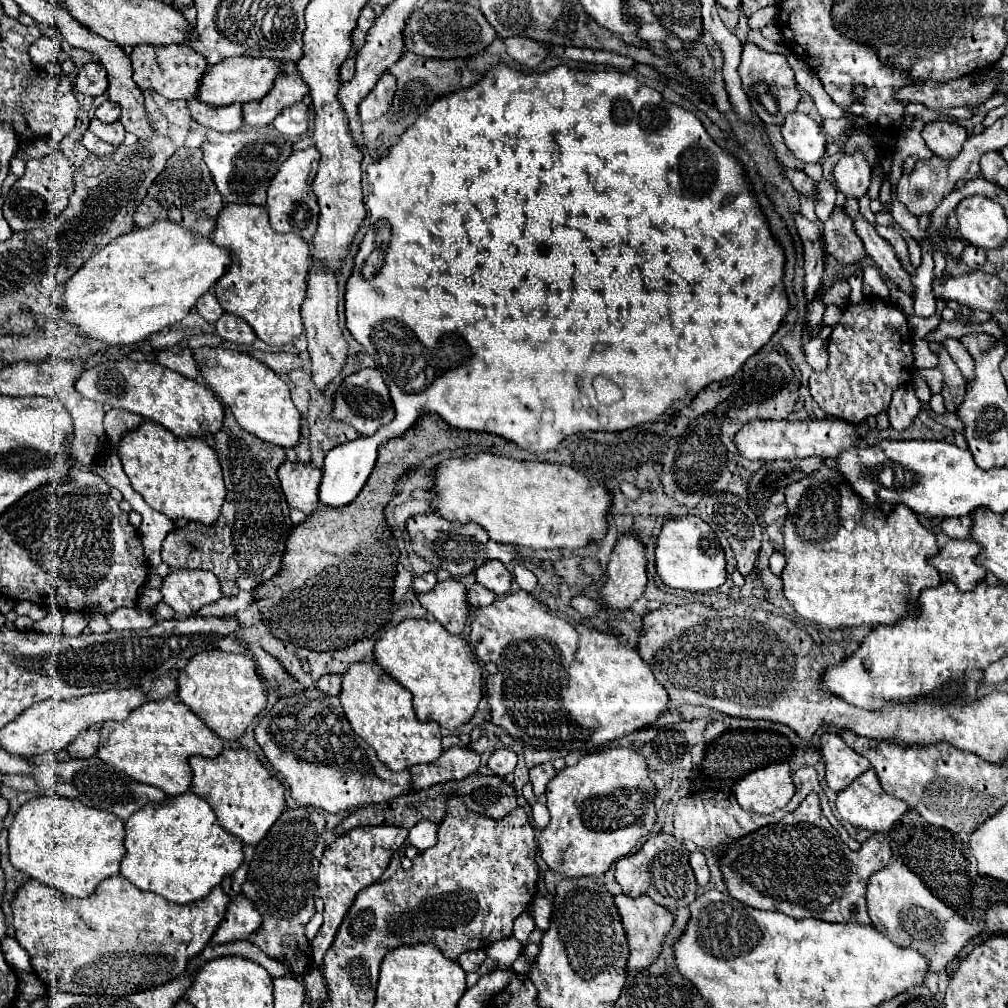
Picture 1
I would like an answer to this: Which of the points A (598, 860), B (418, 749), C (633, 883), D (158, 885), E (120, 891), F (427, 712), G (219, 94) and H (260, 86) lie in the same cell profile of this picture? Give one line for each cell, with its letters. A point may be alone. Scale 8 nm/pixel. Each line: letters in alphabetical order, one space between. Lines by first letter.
A
B
C
D
E
F
G H

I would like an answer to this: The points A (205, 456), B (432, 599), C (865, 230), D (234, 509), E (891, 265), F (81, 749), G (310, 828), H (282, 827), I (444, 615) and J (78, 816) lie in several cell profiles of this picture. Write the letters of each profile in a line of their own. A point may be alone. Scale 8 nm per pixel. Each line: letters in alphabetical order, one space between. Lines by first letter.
A
B I
C E
D
F
G H
J

